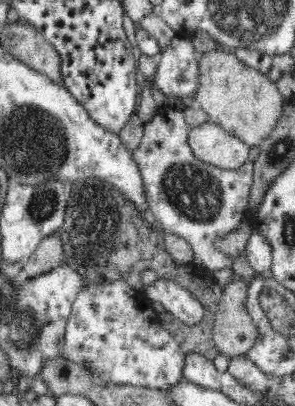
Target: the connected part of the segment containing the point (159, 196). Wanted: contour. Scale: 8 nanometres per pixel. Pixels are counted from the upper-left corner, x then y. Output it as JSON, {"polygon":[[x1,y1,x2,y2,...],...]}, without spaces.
{"polygon":[[169,104,163,105,158,108,156,117,144,124,143,138,139,148,133,151,133,158,141,169,152,220,165,232,179,235,189,242,194,252,193,264,213,272,231,268,234,262,229,253,219,249,216,244,219,238,225,238,244,222,253,184,254,163,248,160,237,170,227,170,201,162,193,156,193,151,187,142,191,129,185,121,183,110,171,107]]}

